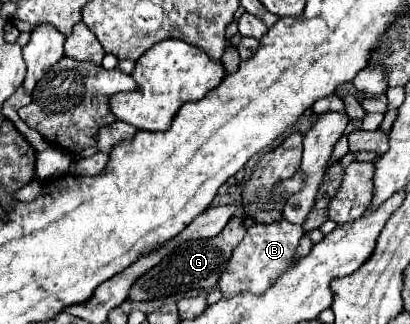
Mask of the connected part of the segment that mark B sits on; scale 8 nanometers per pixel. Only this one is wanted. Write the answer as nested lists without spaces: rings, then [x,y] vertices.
[[[287,220],[249,226],[247,236],[233,250],[231,260],[217,284],[223,298],[233,298],[233,294],[245,294],[245,292],[263,294],[265,290],[269,290],[269,286],[273,286],[273,282],[279,278],[279,274],[289,270],[289,266],[295,266],[295,262],[299,260],[297,248],[303,234],[305,230],[301,226],[295,226]]]

